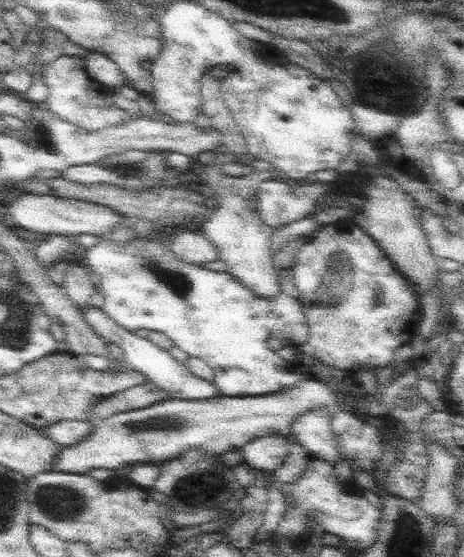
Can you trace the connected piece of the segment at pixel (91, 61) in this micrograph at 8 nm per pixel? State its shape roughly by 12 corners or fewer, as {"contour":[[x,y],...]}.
{"contour":[[105,54],[85,59],[90,79],[111,88],[128,83],[121,67]]}

